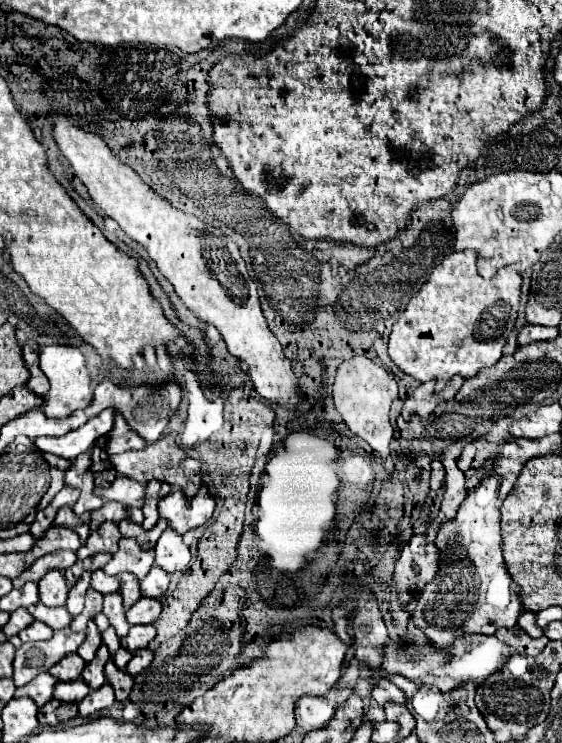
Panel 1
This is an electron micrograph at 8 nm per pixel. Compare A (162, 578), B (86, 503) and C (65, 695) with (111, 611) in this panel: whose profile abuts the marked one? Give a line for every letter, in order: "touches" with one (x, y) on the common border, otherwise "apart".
A: apart
B: apart
C: apart

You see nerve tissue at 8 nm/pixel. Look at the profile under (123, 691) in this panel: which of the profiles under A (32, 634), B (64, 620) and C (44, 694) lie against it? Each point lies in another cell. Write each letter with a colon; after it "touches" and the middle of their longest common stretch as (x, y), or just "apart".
A: apart
B: apart
C: apart

